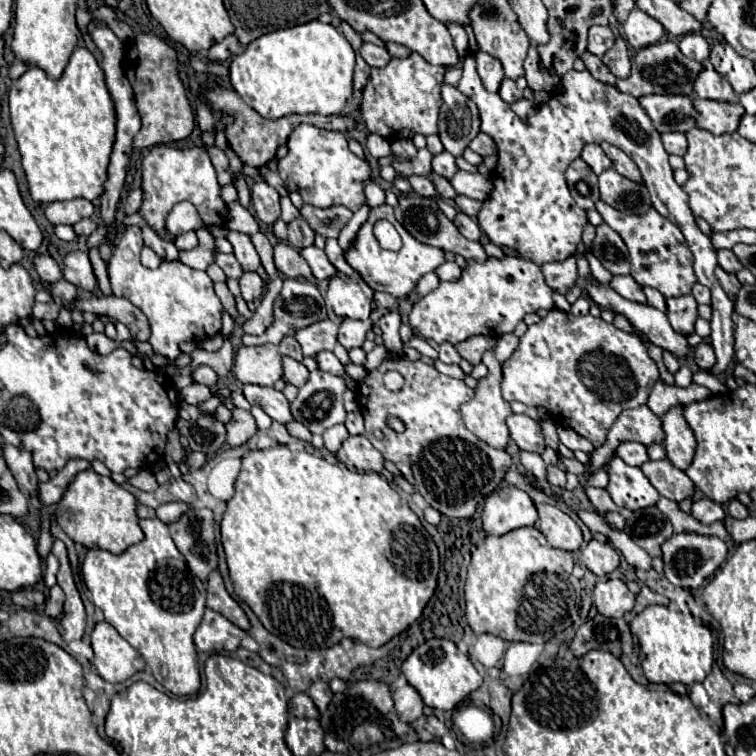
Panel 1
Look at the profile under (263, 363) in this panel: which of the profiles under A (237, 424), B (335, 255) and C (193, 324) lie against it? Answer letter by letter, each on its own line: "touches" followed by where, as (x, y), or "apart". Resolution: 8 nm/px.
A: apart
B: apart
C: apart

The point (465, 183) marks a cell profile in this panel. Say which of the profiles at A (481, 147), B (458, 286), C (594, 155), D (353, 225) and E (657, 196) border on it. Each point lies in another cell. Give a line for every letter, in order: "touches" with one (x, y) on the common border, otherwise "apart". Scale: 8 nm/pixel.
A: apart
B: apart
C: apart
D: apart
E: touches (493, 188)

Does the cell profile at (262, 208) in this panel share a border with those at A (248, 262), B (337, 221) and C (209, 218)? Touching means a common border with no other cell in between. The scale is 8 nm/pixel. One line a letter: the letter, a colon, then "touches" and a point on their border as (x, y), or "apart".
A: apart
B: touches (280, 207)
C: apart

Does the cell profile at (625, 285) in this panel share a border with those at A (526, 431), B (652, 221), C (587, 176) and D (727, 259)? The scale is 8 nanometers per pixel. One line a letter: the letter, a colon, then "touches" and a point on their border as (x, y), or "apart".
A: apart
B: touches (635, 280)
C: apart
D: apart

